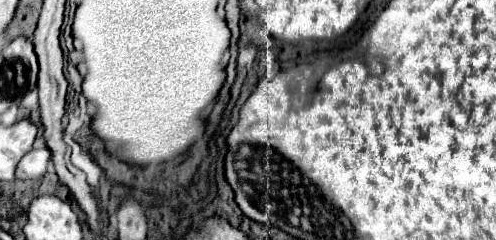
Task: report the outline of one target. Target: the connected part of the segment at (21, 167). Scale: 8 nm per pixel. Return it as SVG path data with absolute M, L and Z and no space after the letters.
M46 147L44 149L32 149L30 153L26 153L16 167L16 179L22 179L22 181L40 179L46 173L48 157L50 157L50 151Z

